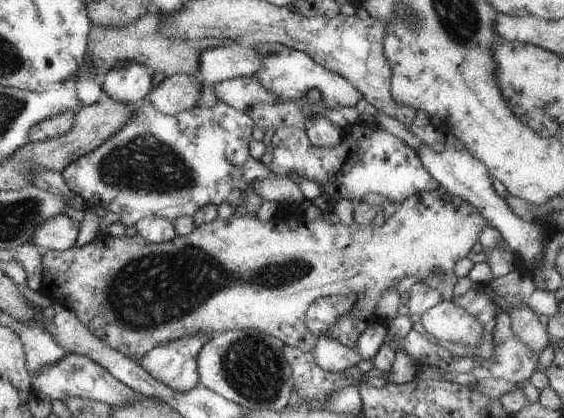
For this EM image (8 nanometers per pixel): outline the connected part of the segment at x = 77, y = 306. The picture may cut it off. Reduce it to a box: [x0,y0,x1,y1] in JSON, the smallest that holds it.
[40,186,489,362]

